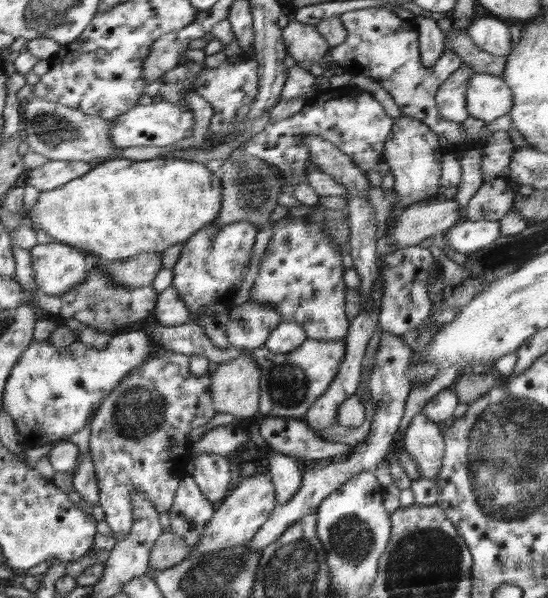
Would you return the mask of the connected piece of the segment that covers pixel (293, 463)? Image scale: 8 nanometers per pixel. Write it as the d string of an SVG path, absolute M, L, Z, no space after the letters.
M271 448L264 449L261 457L268 461L269 473L276 487L277 504L286 503L302 483L299 463L295 458Z

